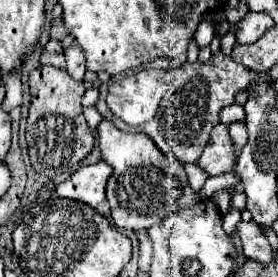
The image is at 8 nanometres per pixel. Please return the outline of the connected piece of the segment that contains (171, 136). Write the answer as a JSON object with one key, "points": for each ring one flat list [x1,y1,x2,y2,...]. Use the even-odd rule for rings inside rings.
{"points":[[219,51,207,63,199,63,199,61,189,63,187,61,185,65,173,69,173,81,169,85,169,91,161,99,157,115,155,115,155,119,151,119,151,123,145,123,141,127,129,127,127,123,117,119,105,105,105,95,107,95,109,83,103,83,99,87,97,109,105,119,113,121,121,131,135,131,135,133,145,131,163,153,177,157,181,163,195,163,201,157,201,153,209,141,211,129,219,123,219,111,225,105,231,105,235,101,237,91,249,87,255,81,257,81,257,75,253,71,243,69,239,63,235,63,231,57,227,57]]}

